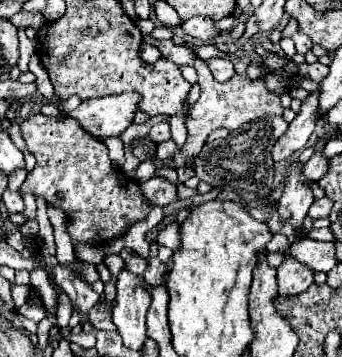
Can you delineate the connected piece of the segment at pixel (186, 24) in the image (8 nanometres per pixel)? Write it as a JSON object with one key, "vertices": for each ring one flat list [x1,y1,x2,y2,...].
{"vertices":[[193,17,193,19,187,19,181,23,181,29,187,37,191,39,197,39,197,41,209,41,213,37,217,37,219,33,215,31,215,23,205,19,205,17]]}

